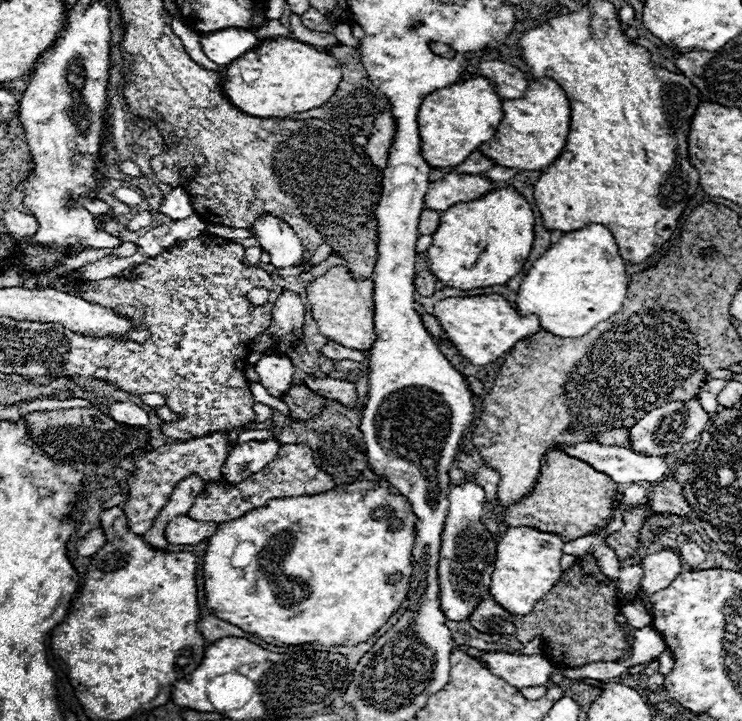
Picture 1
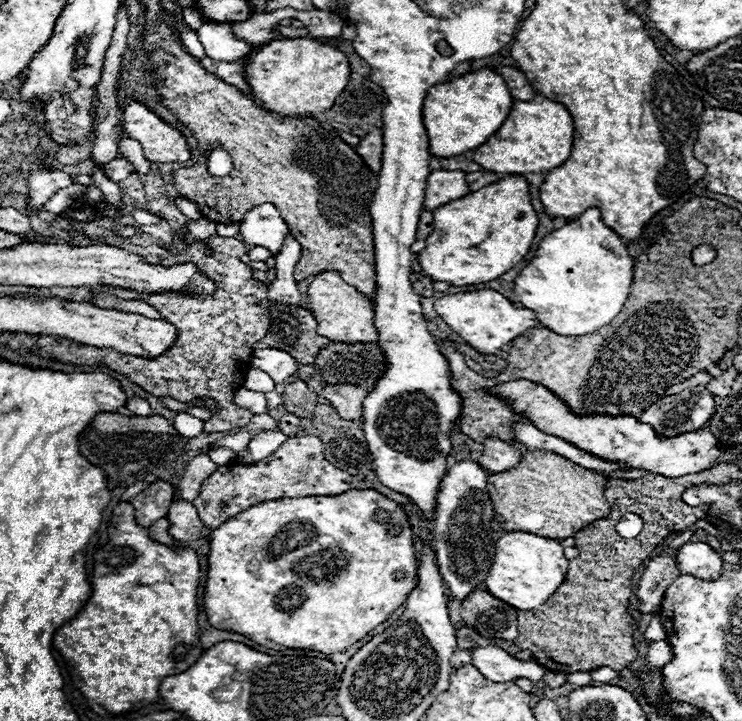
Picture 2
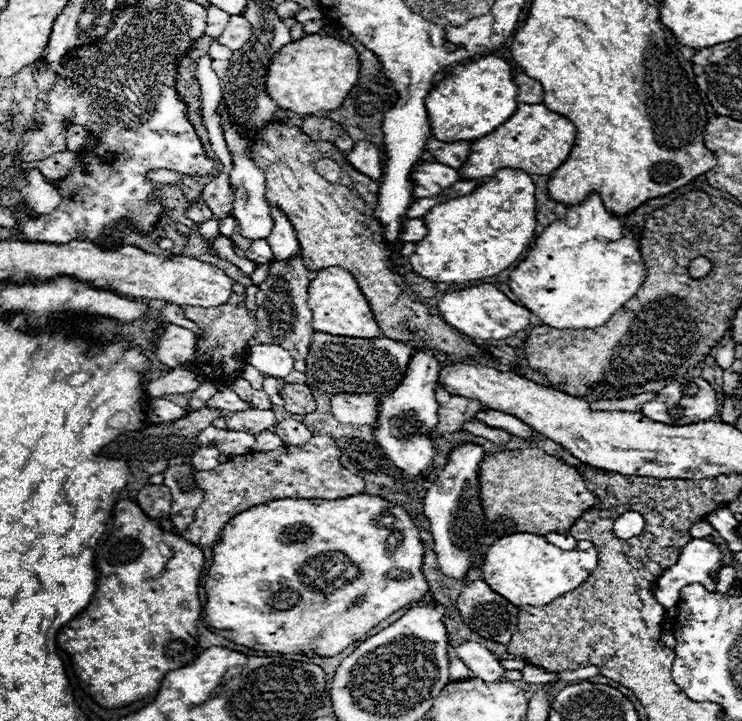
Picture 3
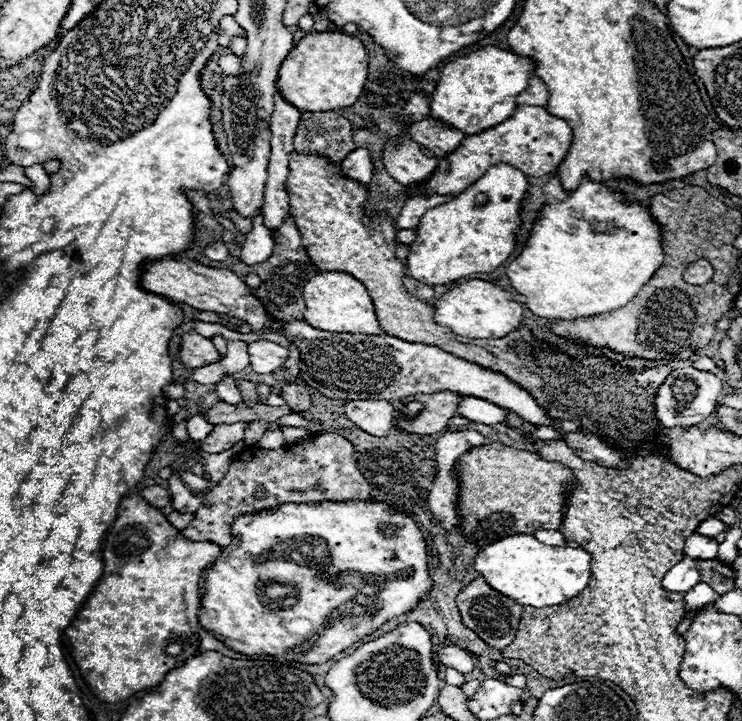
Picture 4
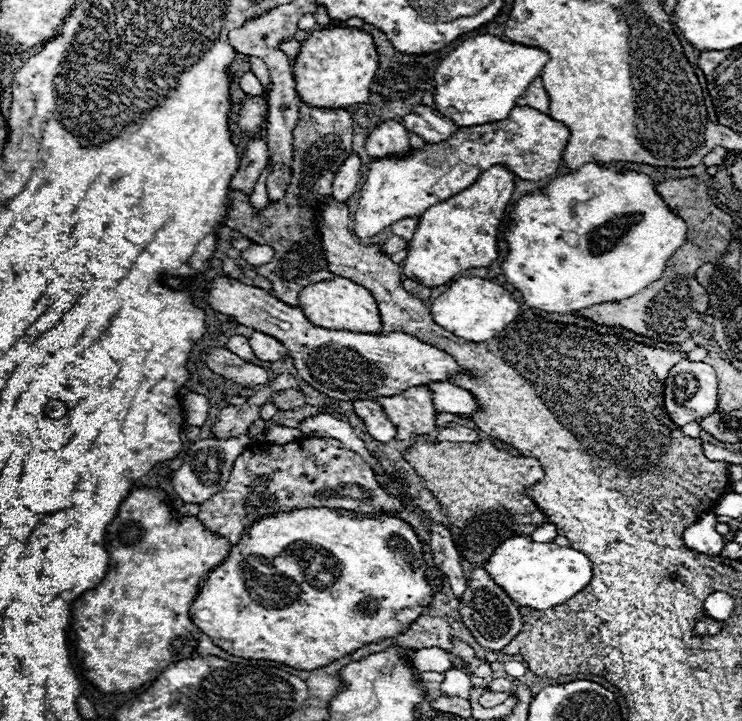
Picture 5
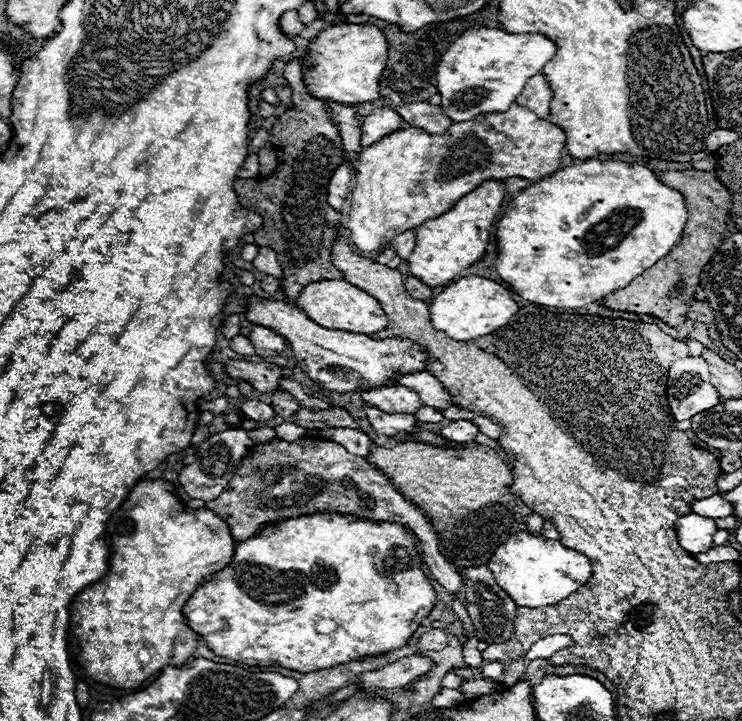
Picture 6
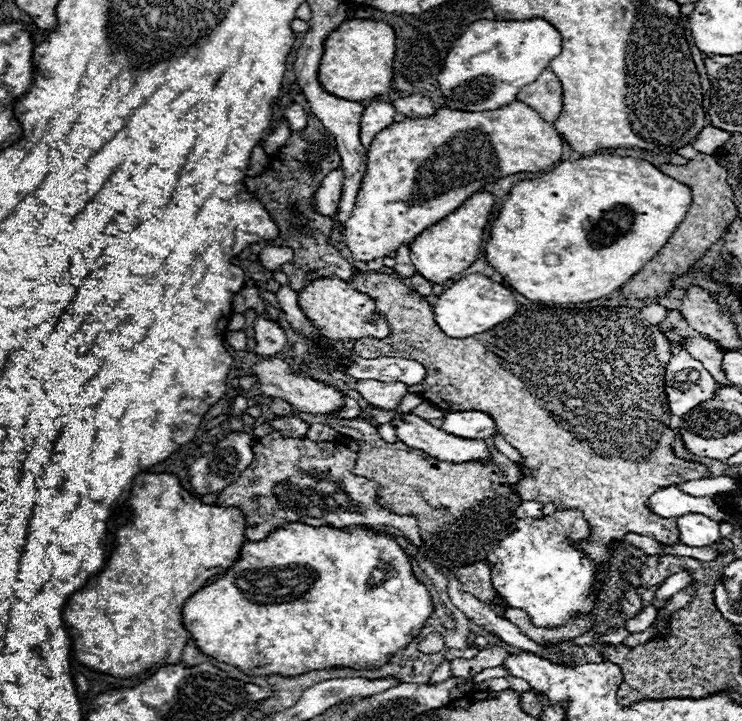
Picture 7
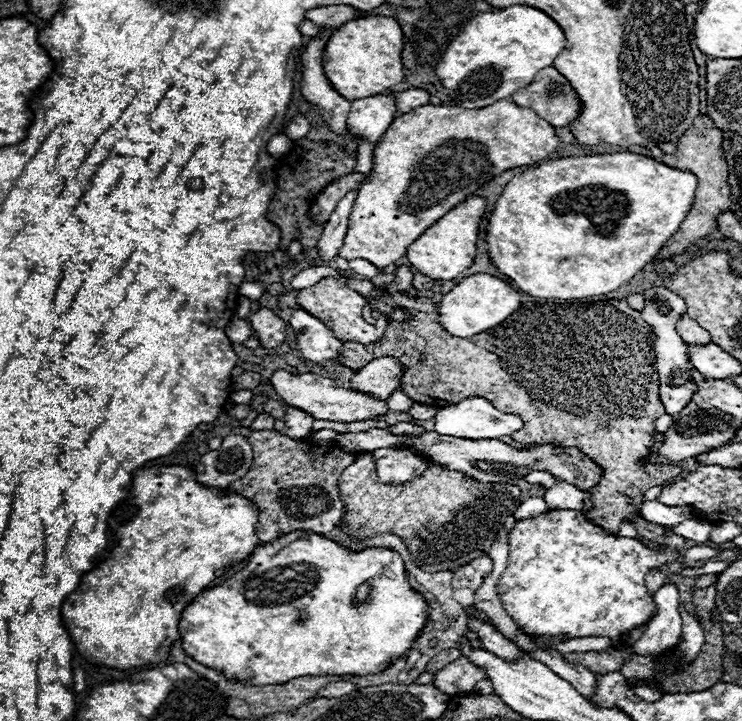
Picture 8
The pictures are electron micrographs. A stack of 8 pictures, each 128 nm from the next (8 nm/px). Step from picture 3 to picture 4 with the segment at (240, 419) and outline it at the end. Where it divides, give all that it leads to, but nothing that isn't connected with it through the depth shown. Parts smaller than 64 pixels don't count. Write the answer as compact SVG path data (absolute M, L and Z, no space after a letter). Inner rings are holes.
M298 414L283 416L277 424L279 426L304 426L304 428L308 428L312 434L314 434L314 432L318 432L318 428L316 428L316 426L312 426L310 422L306 422L306 420L304 420L302 416L298 416ZM254 420L254 422L250 422L248 428L246 428L246 442L248 442L248 444L256 444L258 438L260 438L266 430L270 430L270 422L266 422L266 420Z

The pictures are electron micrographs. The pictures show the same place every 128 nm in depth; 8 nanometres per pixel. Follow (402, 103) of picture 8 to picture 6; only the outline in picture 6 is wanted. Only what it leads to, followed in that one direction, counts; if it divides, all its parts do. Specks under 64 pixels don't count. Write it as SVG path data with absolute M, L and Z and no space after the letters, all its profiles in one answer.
M412 102L396 108L396 112L414 128L420 128L424 132L442 134L452 126L452 120L442 112L440 106L432 106L428 102Z

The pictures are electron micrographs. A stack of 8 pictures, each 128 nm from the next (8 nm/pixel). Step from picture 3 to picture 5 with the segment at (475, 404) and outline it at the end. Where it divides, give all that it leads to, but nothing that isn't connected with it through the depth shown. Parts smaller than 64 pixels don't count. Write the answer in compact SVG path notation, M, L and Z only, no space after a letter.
M426 386L408 388L408 392L398 396L382 396L378 402L386 416L396 424L398 440L408 440L436 430L436 408L432 392Z

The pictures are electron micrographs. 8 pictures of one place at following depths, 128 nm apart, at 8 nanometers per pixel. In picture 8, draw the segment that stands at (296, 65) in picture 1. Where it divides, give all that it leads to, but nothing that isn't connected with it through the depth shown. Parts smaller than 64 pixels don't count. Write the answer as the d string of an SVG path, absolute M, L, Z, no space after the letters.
M370 16L342 24L326 44L322 66L332 88L346 100L382 94L404 80L402 68L402 28L394 18Z

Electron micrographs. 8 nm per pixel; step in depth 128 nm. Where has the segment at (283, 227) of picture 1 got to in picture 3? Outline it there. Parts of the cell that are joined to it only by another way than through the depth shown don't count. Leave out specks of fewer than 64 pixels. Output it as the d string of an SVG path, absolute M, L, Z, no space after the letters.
M230 122L226 126L224 138L226 138L228 150L232 152L232 160L234 160L234 170L230 172L230 184L236 188L236 192L234 192L236 200L234 200L232 216L238 220L240 234L246 240L266 240L270 236L270 230L274 228L274 220L270 216L270 206L266 204L266 198L264 198L264 172L260 172L260 168L246 156L246 148L250 146L250 140L240 138L238 128L236 126L232 128Z

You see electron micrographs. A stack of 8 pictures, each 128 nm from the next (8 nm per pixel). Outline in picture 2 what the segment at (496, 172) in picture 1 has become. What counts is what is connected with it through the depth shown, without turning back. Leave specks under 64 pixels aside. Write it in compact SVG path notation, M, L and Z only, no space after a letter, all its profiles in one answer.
M470 172L470 174L466 174L466 182L470 186L470 192L476 192L476 190L500 180L500 178L502 176L496 176L494 172Z

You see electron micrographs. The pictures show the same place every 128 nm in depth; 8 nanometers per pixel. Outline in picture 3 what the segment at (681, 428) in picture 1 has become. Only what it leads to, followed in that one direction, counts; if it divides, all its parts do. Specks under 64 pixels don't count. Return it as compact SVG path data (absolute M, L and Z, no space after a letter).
M684 376L684 378L676 378L672 380L670 384L666 384L658 398L644 404L642 408L642 414L654 422L662 422L662 424L668 424L668 426L682 426L682 424L696 424L696 422L704 422L708 420L710 416L714 416L718 410L718 404L716 404L716 392L714 388L704 380L704 378L698 378L698 376Z

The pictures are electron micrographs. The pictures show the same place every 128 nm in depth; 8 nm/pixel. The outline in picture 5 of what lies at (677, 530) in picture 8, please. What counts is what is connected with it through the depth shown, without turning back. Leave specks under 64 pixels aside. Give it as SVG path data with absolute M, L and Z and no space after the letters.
M704 514L696 524L692 524L682 540L688 548L708 554L708 556L718 556L726 544L726 540L714 530L716 526L716 516L714 514Z

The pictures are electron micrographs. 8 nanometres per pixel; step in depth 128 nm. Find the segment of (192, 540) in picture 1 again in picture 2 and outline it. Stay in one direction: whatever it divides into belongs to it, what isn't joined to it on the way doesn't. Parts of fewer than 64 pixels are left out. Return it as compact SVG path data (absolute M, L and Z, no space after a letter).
M176 496L172 500L172 504L170 504L168 520L170 520L170 528L168 528L170 536L174 540L180 540L180 542L198 540L198 538L206 538L208 534L212 534L212 528L206 528L200 522L194 504L178 500Z

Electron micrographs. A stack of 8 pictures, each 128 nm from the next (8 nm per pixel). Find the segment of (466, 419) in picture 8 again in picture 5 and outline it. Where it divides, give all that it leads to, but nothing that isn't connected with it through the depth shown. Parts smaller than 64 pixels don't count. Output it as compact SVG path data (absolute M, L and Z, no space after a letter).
M448 426L438 432L438 442L476 442L478 432L466 426Z

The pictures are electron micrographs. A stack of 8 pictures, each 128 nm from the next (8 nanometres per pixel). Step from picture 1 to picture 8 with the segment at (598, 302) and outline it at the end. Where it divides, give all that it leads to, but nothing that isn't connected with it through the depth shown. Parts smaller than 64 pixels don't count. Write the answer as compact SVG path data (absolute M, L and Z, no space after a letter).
M614 152L614 154L594 154L594 156L570 156L570 158L558 158L548 160L538 166L528 168L526 172L514 176L504 192L500 194L496 208L492 216L488 218L488 230L486 230L486 244L492 264L508 276L516 288L522 292L536 296L536 298L560 298L560 300L572 300L572 298L588 298L588 296L600 296L608 294L612 290L618 290L624 286L630 278L634 278L648 262L654 260L654 256L660 252L660 248L666 244L666 240L680 228L682 220L692 208L694 202L694 190L696 190L696 176L690 172L682 172L676 168L670 168L662 162L656 162L652 158L646 158L642 154L632 152Z

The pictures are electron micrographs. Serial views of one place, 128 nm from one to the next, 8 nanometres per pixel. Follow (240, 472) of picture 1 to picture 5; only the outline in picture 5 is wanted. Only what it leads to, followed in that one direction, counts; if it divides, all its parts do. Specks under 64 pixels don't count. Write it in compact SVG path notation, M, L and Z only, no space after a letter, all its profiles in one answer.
M274 426L266 432L266 442L272 444L290 444L300 438L300 430L288 428L288 426Z

